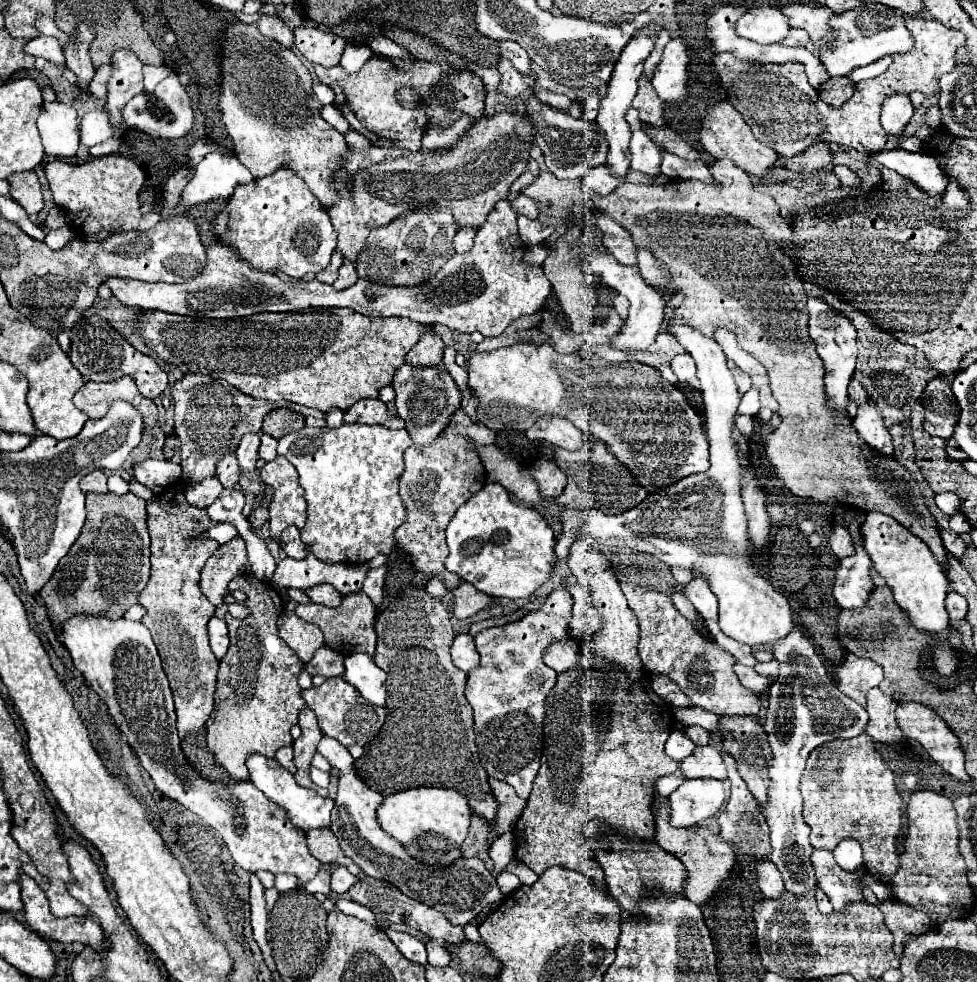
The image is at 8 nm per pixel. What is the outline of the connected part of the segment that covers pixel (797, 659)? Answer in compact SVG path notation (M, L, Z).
M794 629L792 635L774 643L774 657L780 663L780 675L778 681L768 689L770 705L762 725L772 749L770 787L766 801L758 807L770 827L770 861L782 873L784 885L790 893L804 893L816 885L816 877L812 875L812 863L808 863L808 855L812 855L812 845L808 839L810 827L802 817L800 795L800 777L806 759L812 749L828 741L852 739L864 733L868 713L864 707L856 705L834 687L816 649L798 629Z

